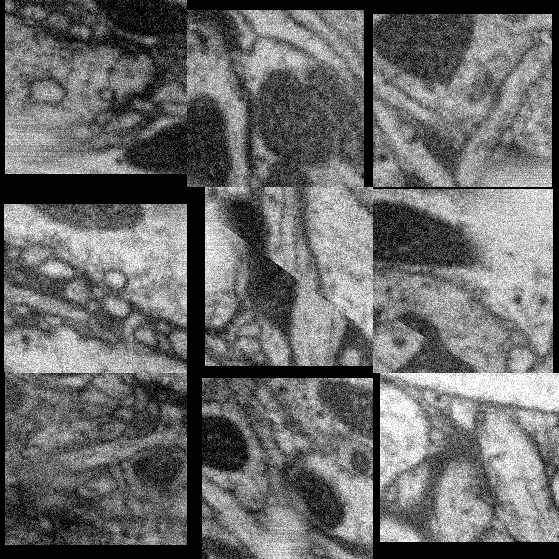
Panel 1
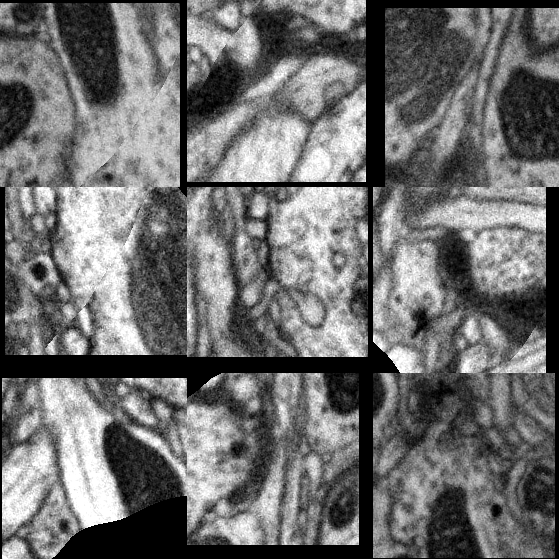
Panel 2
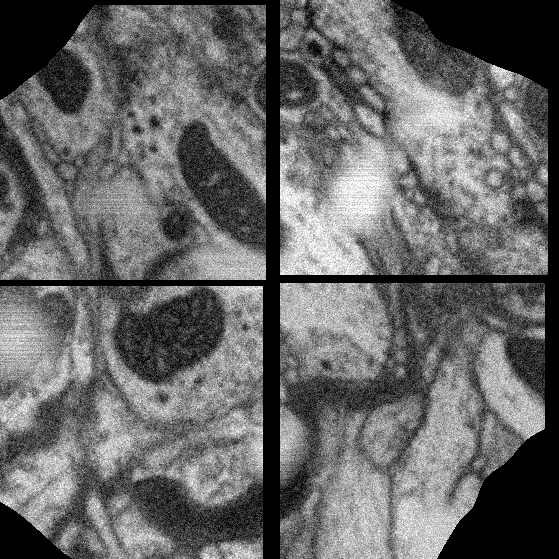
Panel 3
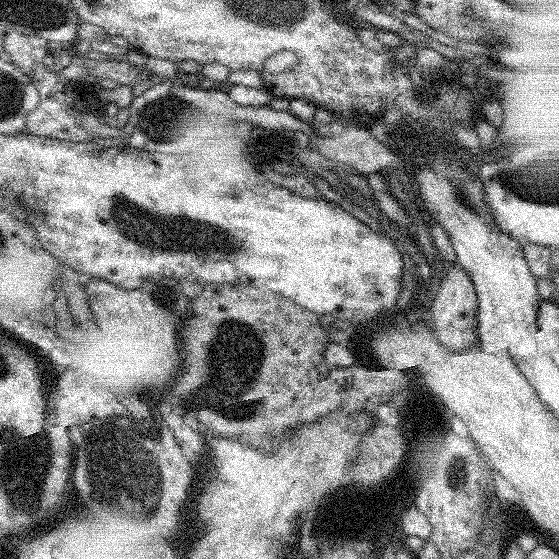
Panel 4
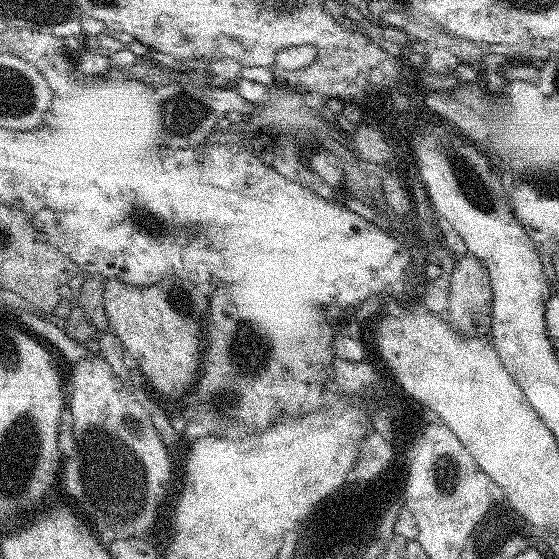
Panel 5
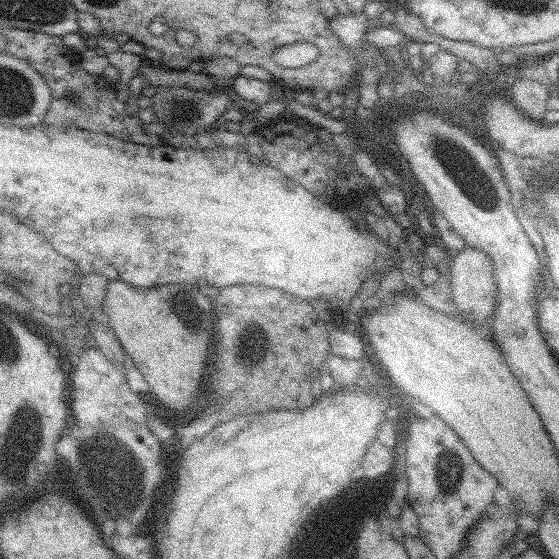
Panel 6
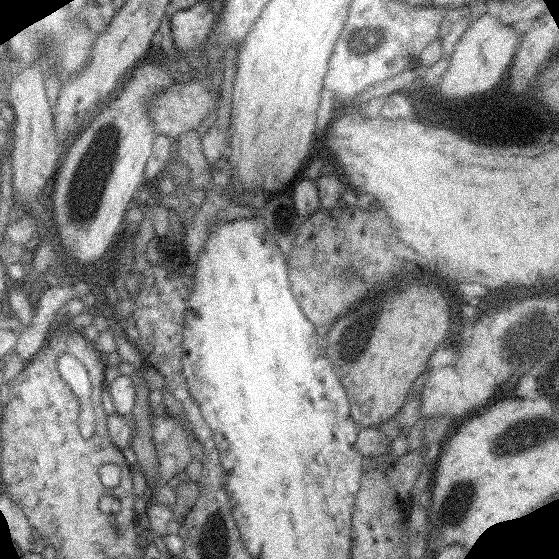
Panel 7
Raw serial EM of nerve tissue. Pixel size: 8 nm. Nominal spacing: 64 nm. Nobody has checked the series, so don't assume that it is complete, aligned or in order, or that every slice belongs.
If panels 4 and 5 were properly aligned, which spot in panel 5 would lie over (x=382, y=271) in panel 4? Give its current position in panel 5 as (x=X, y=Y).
(x=394, y=268)

